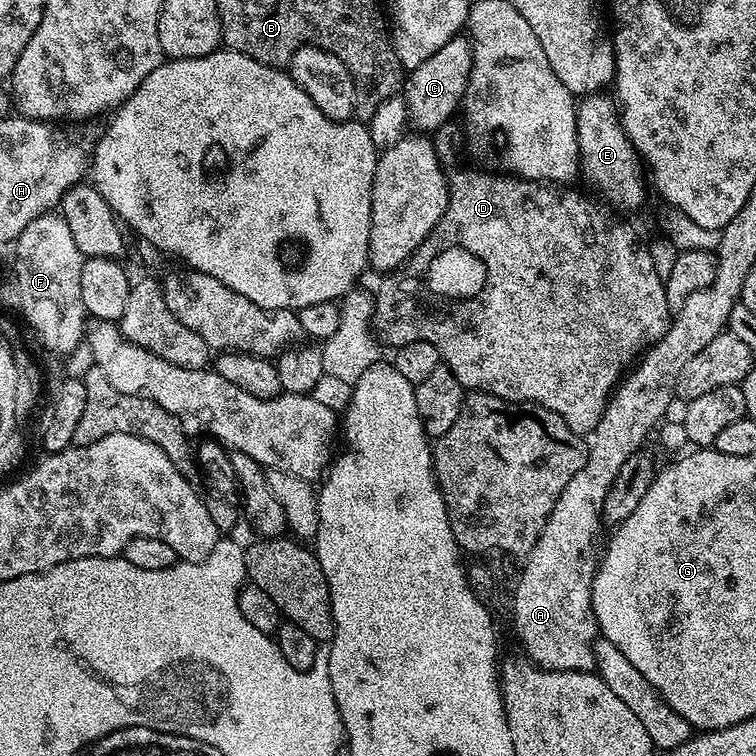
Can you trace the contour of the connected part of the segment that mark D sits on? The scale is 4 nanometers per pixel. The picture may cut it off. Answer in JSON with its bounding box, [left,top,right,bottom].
[372,164,674,438]

